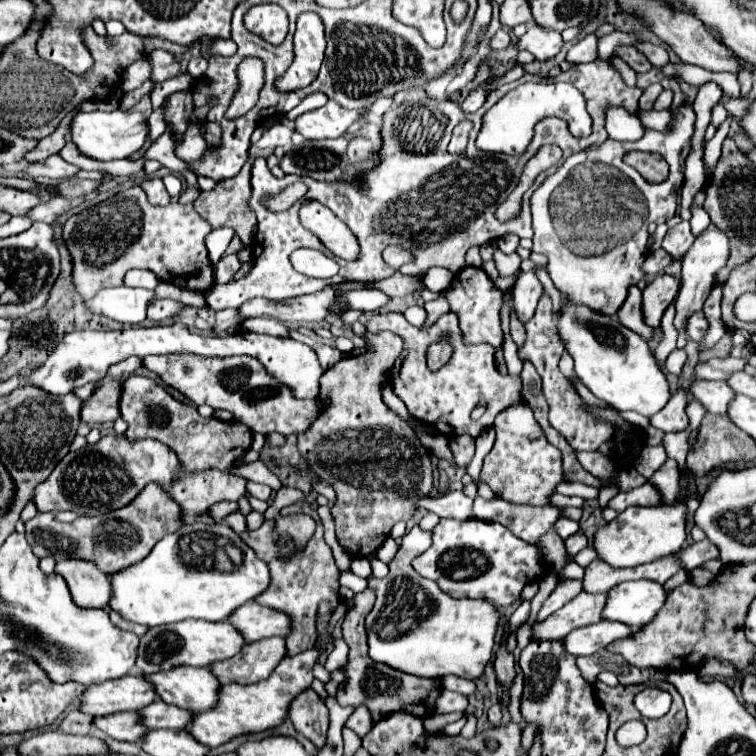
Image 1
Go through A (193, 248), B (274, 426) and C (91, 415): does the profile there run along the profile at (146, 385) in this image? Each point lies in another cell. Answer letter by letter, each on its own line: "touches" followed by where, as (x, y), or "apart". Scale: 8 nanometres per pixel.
A: apart
B: touches (243, 424)
C: touches (119, 397)

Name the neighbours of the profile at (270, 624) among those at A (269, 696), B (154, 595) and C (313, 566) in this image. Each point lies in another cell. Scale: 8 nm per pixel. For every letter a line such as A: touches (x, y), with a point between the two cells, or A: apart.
A: apart
B: touches (239, 606)
C: touches (276, 610)

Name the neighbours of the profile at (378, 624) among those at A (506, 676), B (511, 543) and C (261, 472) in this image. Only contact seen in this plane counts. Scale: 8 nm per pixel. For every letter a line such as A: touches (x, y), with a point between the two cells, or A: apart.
A: touches (493, 654)
B: touches (437, 583)
C: apart

